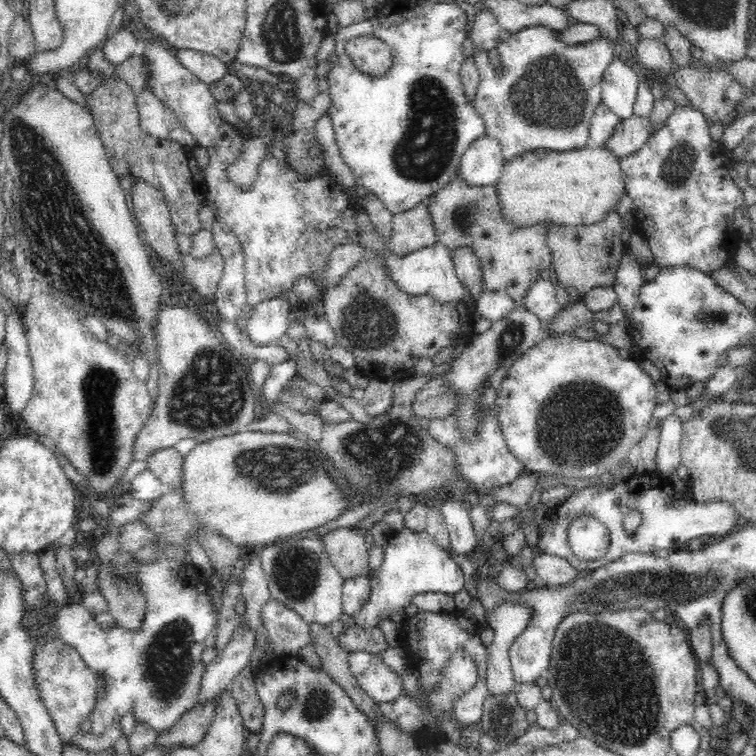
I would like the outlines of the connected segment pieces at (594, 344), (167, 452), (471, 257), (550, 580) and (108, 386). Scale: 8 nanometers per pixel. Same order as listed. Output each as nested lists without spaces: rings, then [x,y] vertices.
[[[562,334],[556,338],[546,338],[520,355],[499,383],[498,390],[495,391],[499,428],[505,438],[507,448],[522,462],[527,472],[556,473],[568,478],[583,478],[584,481],[592,481],[610,472],[612,468],[626,459],[630,448],[640,442],[644,432],[649,430],[654,421],[653,414],[656,413],[656,381],[646,365],[641,365],[631,359],[622,360],[619,350],[608,343],[598,342],[596,339],[578,338],[576,334]]]
[[[174,447],[154,451],[147,458],[147,468],[162,482],[165,492],[180,488],[181,470],[184,456]]]
[[[470,246],[451,250],[457,278],[468,288],[472,296],[477,296],[486,288],[482,263]]]
[[[537,551],[532,566],[536,570],[536,584],[550,588],[564,588],[577,578],[578,570],[565,558]]]
[[[49,294],[30,296],[28,303],[19,308],[23,330],[27,334],[28,354],[31,357],[31,374],[34,382],[31,397],[20,413],[39,435],[47,436],[68,462],[84,476],[86,489],[93,490],[96,498],[102,499],[110,492],[132,464],[131,443],[142,430],[143,423],[150,418],[155,401],[146,389],[146,383],[134,374],[131,359],[123,359],[107,342],[100,342],[84,325],[83,314],[72,310]]]

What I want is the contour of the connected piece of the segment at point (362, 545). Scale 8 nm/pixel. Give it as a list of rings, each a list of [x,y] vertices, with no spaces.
[[[340,527],[329,531],[320,539],[343,579],[363,573],[363,567],[368,562],[368,544],[363,531]]]

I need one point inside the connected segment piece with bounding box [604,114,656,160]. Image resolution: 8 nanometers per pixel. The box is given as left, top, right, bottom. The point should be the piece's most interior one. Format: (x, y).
(631, 134)

